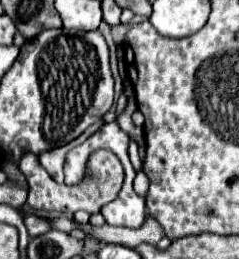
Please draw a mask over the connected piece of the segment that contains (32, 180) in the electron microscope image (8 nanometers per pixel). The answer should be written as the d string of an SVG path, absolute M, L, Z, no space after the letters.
M98 149L90 155L88 161L88 173L86 179L76 183L76 185L60 185L56 183L46 169L40 165L36 155L24 155L22 163L18 165L22 175L28 181L28 205L32 209L42 209L42 211L58 211L58 213L76 213L78 209L84 209L88 213L98 213L102 209L104 203L110 203L112 199L116 199L122 181L124 181L124 171L122 171L122 163L118 161L118 157L112 151L106 149Z

